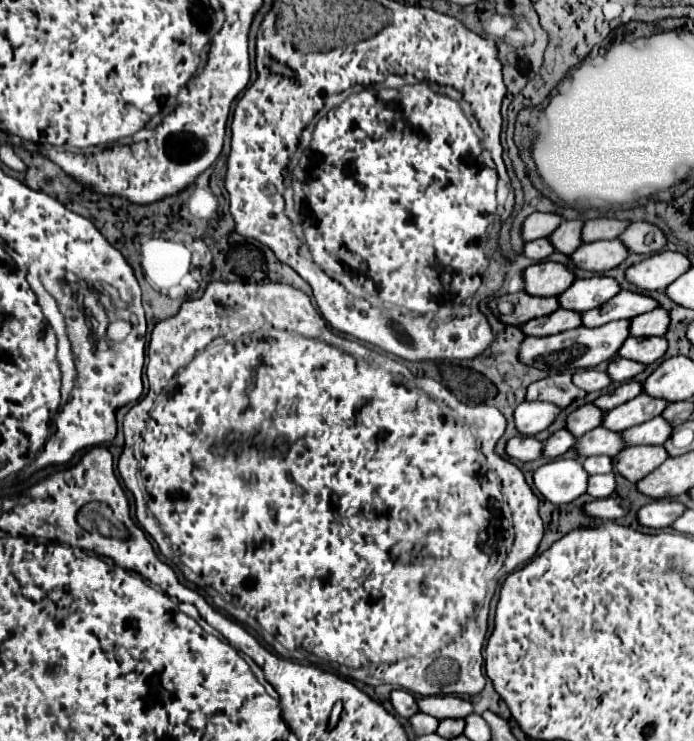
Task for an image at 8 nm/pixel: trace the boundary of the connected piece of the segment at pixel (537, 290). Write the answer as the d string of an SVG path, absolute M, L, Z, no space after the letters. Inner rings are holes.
M534 263L524 269L522 277L524 291L536 297L556 297L574 281L572 271L560 263Z

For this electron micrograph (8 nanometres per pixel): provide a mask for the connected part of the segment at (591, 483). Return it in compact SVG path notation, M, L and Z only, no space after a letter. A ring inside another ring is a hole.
M606 473L606 475L590 475L588 477L588 489L586 493L592 495L594 499L604 499L610 497L616 489L616 479L614 473Z

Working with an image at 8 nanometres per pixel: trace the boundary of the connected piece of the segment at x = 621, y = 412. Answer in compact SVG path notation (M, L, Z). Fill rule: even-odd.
M638 395L610 411L606 411L606 417L602 419L602 427L610 431L624 431L626 427L634 427L638 423L650 421L652 417L658 417L666 407L666 401L662 399L650 399L648 395Z

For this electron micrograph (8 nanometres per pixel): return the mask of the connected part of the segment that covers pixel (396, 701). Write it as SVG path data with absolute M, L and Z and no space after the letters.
M394 689L394 691L390 693L390 701L392 701L396 713L402 715L402 717L406 717L406 719L408 719L410 715L414 715L414 711L418 711L414 695L410 695L410 693L404 691L404 689Z

